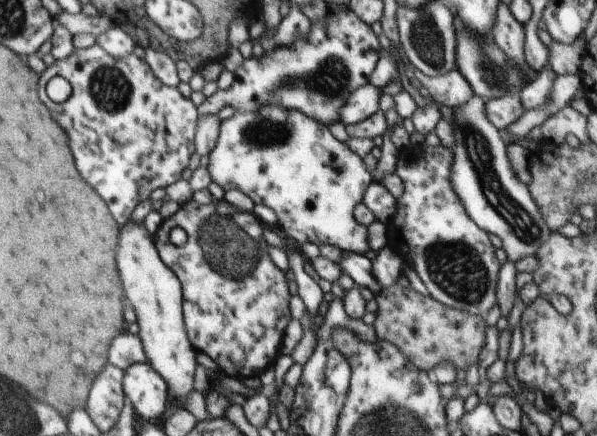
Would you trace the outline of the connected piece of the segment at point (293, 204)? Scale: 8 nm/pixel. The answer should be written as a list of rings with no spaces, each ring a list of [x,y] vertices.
[[[265,105],[258,112],[235,110],[230,119],[221,121],[219,138],[209,157],[207,168],[213,181],[225,191],[238,189],[248,195],[254,204],[270,207],[278,216],[277,225],[294,241],[318,246],[333,245],[343,252],[360,255],[371,249],[368,226],[362,225],[353,211],[363,201],[373,174],[366,170],[359,155],[332,135],[327,125],[301,111],[285,110],[282,106]]]

